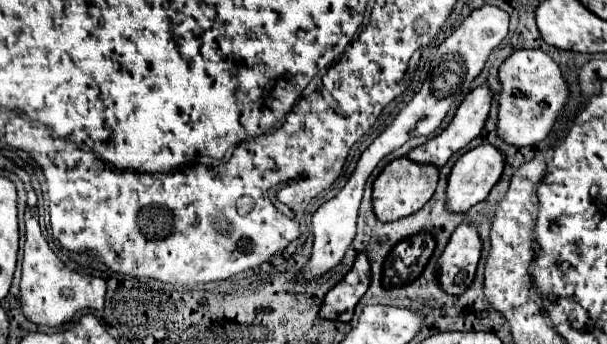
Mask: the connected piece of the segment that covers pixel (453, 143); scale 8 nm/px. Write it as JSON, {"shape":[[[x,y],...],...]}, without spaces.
{"shape":[[[481,85],[481,87],[473,89],[473,91],[465,97],[465,101],[459,105],[459,109],[457,109],[457,113],[455,113],[451,125],[449,125],[447,129],[443,129],[437,137],[433,137],[433,139],[429,139],[427,143],[415,147],[407,157],[413,159],[413,161],[419,161],[419,163],[433,163],[433,165],[437,165],[437,167],[443,167],[443,163],[447,163],[449,157],[451,157],[455,151],[463,149],[469,141],[473,141],[473,139],[481,133],[481,129],[485,127],[489,109],[491,109],[491,101],[493,101],[493,91],[489,89],[489,85]]]}

